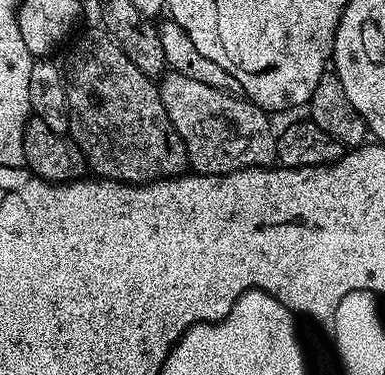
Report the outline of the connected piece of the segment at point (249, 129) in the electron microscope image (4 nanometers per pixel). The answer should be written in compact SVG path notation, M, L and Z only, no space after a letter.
M166 73L160 79L159 89L163 108L171 116L171 124L179 132L189 153L190 167L198 174L230 174L246 170L249 166L273 166L277 162L277 134L269 123L270 115L259 106L237 94L228 94L219 88L211 88L199 80L191 80L182 74Z

